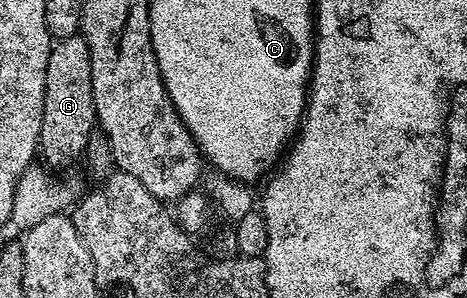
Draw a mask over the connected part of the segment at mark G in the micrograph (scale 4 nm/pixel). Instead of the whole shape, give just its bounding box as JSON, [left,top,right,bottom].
[40,36,96,166]

